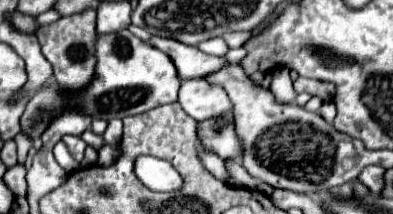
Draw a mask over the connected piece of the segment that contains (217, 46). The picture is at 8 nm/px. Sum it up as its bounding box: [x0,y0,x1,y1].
[198,38,228,56]

